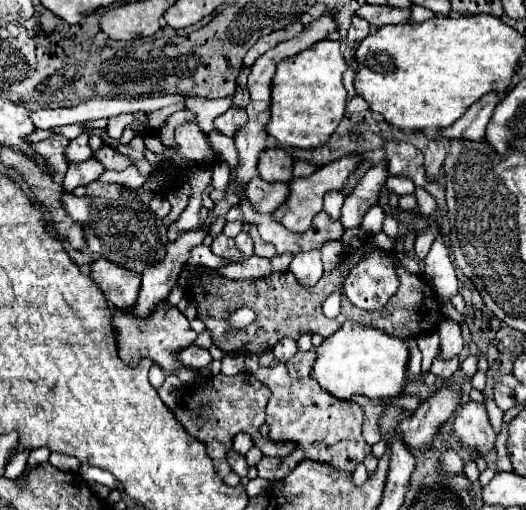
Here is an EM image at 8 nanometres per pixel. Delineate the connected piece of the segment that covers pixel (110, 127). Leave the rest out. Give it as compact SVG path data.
M144 112L134 114L120 114L108 119L107 132L110 137L121 137L126 124L132 124L139 121L141 124L138 131L143 131L146 128L147 116Z

